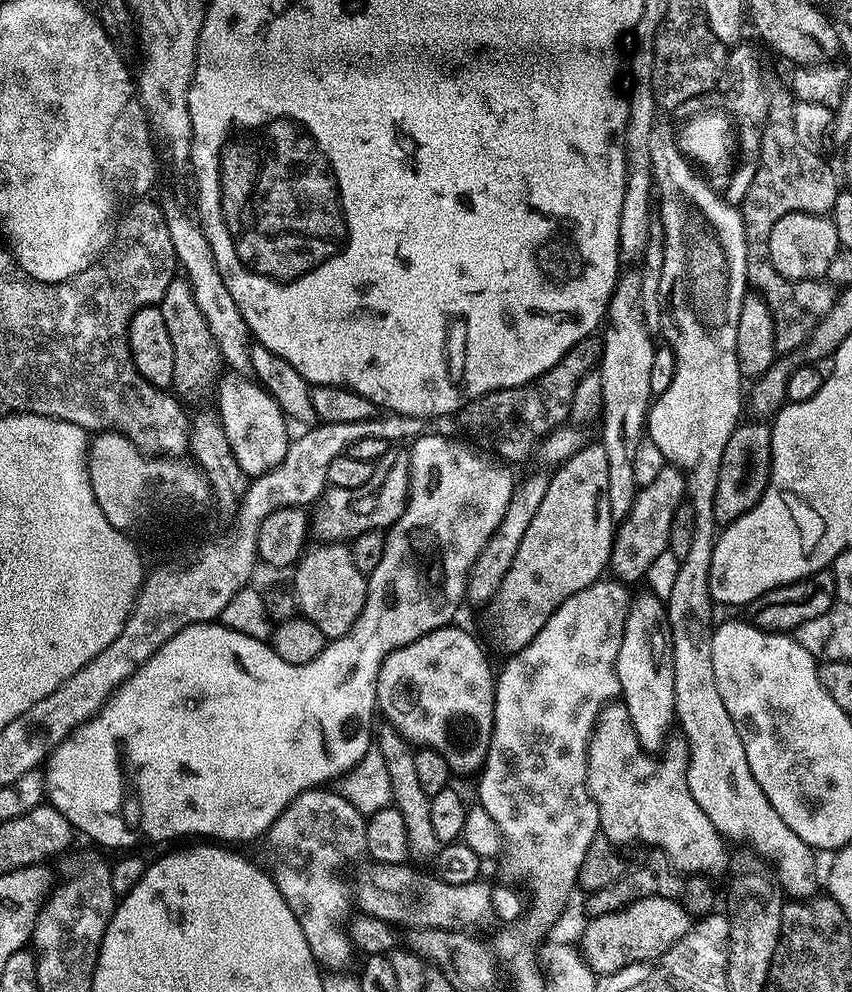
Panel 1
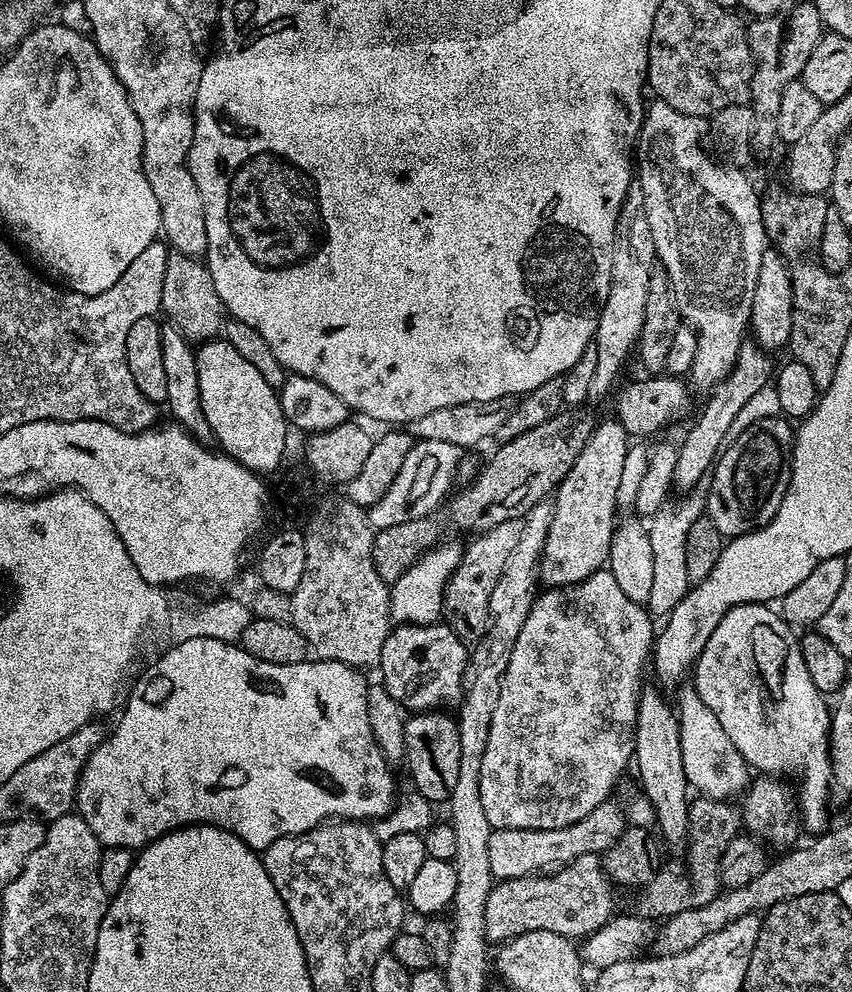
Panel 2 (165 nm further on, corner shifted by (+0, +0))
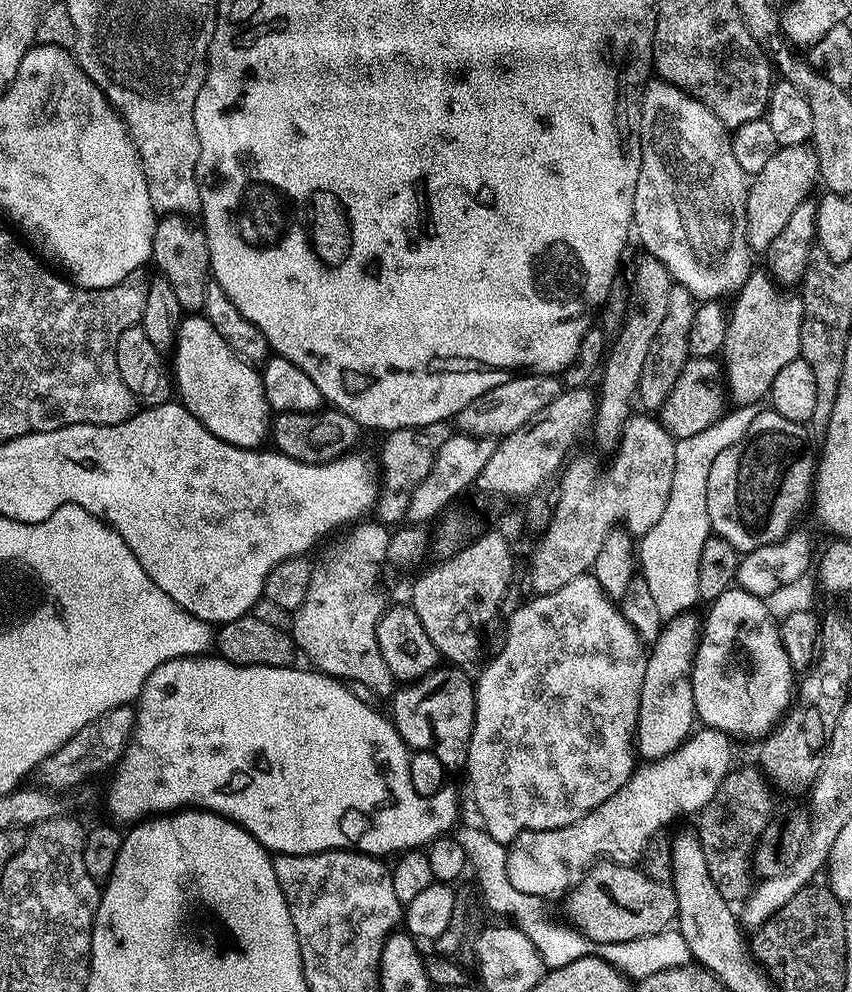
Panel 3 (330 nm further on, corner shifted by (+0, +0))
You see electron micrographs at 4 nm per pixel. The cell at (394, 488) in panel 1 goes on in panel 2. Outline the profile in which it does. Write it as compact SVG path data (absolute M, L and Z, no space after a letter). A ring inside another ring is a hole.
M416 440L410 454L406 454L402 462L402 470L398 470L398 478L390 484L390 490L378 498L366 509L368 521L373 530L386 526L399 526L402 522L414 522L423 516L433 515L444 495L449 495L452 479L456 476L456 467L460 464L462 449L450 446L450 442L430 442ZM448 492L448 493L447 493Z

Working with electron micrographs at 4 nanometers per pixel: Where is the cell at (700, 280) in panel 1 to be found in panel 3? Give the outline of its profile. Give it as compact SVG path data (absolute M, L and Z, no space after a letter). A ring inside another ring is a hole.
M659 78L653 79L645 87L640 102L640 149L642 150L642 166L638 170L638 186L634 190L634 210L632 211L632 226L634 236L640 239L640 244L647 255L658 258L666 266L666 270L672 275L673 281L680 284L686 290L690 290L692 295L705 300L720 300L724 295L735 294L746 282L746 278L754 270L753 253L748 246L746 234L746 198L748 197L748 185L750 177L747 172L738 166L734 159L732 149L732 137L729 129L725 128L724 123L717 118L702 102L695 100L691 94L684 91L679 84L671 83Z

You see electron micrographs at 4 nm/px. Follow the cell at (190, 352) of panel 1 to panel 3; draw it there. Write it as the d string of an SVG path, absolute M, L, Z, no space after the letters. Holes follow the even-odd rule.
M184 214L161 215L156 221L151 259L151 263L156 264L155 271L170 282L181 309L188 314L196 314L203 309L210 283L208 236L203 227L192 220L195 219Z

